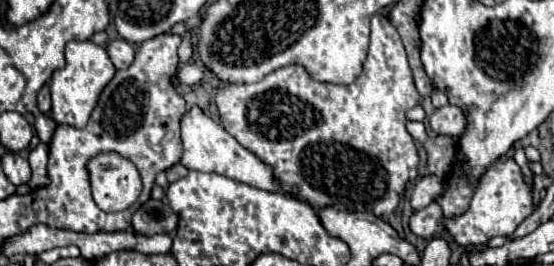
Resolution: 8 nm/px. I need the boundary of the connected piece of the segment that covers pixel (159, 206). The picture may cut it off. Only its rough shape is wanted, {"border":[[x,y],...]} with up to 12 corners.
{"border":[[149,199],[133,215],[139,235],[171,233],[179,217],[169,203]]}

